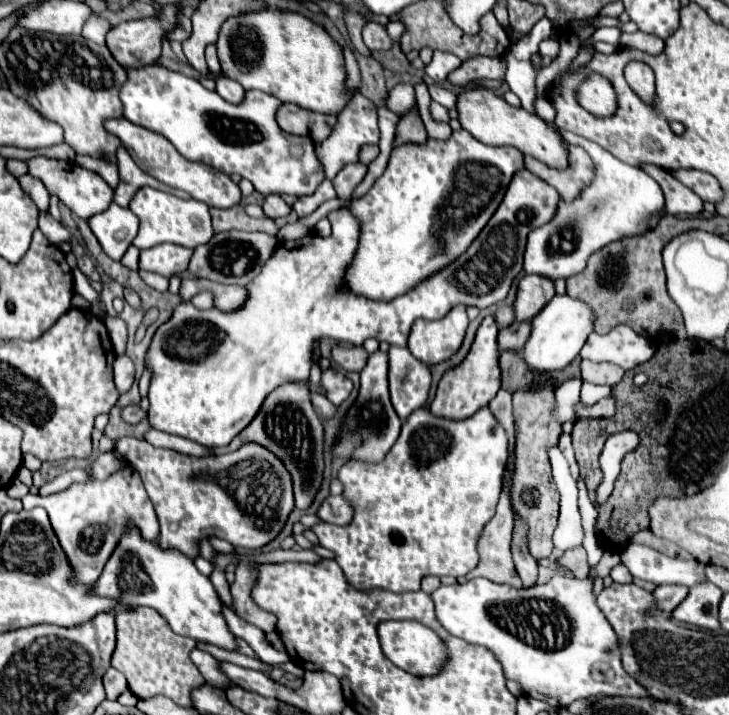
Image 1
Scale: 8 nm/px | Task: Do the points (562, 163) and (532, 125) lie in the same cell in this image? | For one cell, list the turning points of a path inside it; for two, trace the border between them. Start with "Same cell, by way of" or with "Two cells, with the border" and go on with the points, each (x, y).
Same cell, by way of (549, 144)

